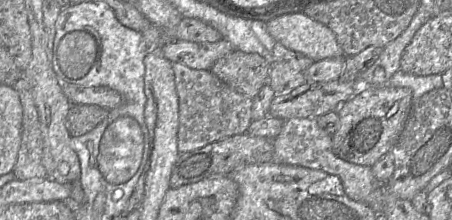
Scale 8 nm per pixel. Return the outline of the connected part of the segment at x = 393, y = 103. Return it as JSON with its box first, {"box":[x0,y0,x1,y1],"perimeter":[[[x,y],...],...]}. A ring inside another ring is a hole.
{"box":[332,86,412,167],"perimeter":[[[361,86],[355,95],[338,108],[339,127],[332,136],[332,152],[347,162],[372,167],[396,143],[406,123],[411,104],[412,91],[409,88]]]}

